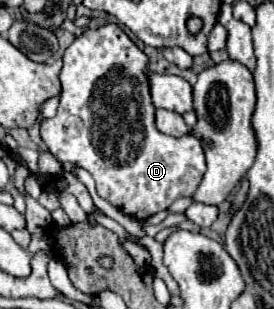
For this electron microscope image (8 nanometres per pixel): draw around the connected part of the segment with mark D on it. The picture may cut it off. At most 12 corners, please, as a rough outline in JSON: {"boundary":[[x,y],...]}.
{"boundary":[[117,24],[63,54],[41,138],[135,220],[193,196],[195,136],[155,128]]}

